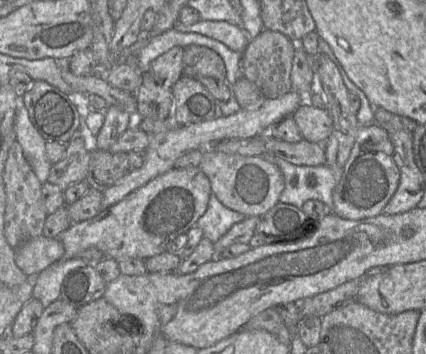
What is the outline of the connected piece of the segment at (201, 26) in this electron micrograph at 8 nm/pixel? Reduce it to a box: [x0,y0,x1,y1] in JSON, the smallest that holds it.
[174,20,252,54]

